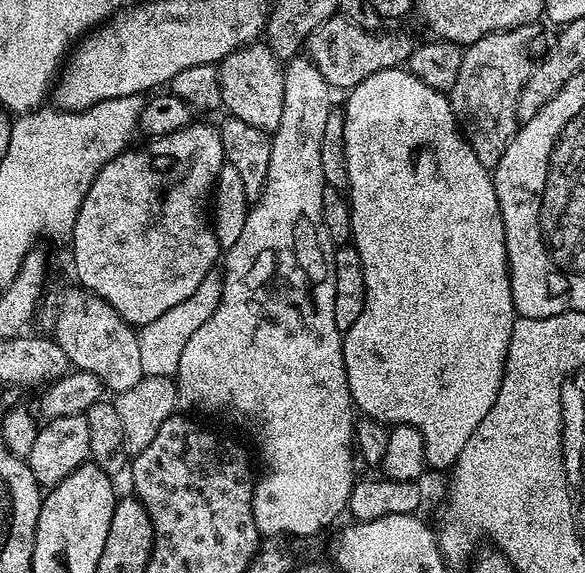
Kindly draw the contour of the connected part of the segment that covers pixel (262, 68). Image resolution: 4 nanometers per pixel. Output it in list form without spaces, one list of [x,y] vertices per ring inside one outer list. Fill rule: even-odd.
[[[267,44],[241,46],[219,63],[222,106],[229,115],[246,120],[254,128],[275,132],[278,120],[282,120],[284,99],[284,66],[278,64],[274,52]]]

